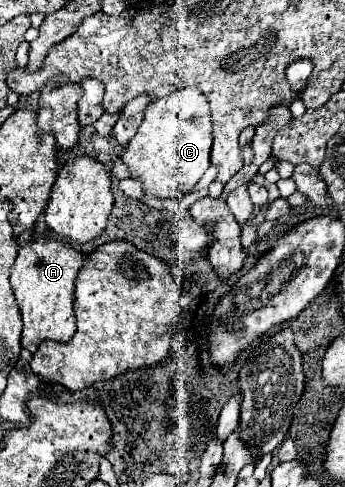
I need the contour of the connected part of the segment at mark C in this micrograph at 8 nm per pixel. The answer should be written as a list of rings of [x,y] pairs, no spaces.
[[[180,89],[162,99],[154,99],[144,113],[144,121],[138,127],[136,135],[128,143],[122,153],[122,163],[130,171],[130,179],[138,179],[142,183],[144,195],[158,199],[178,199],[194,189],[198,179],[210,167],[210,147],[212,147],[212,123],[208,101],[196,89]]]

